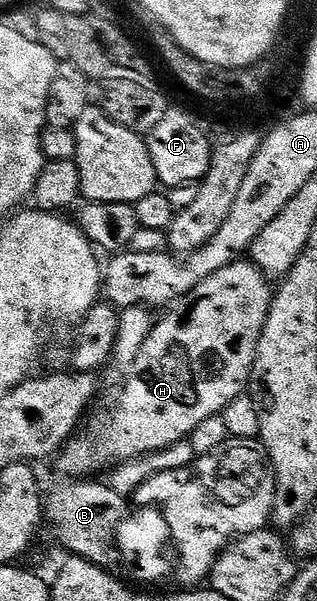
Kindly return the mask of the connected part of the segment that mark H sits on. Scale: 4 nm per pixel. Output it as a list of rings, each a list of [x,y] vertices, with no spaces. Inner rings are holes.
[[[241,258],[218,270],[196,287],[195,295],[204,296],[189,312],[179,316],[172,312],[156,325],[151,325],[145,344],[127,369],[128,381],[124,393],[116,400],[112,412],[100,416],[89,426],[89,436],[77,435],[68,441],[59,453],[60,468],[68,478],[92,478],[95,472],[104,472],[115,464],[136,460],[147,452],[160,452],[172,448],[179,440],[187,441],[192,431],[212,416],[219,416],[234,398],[245,395],[252,379],[252,367],[258,350],[260,335],[268,317],[268,308],[274,295],[268,277],[256,269],[255,264]]]

